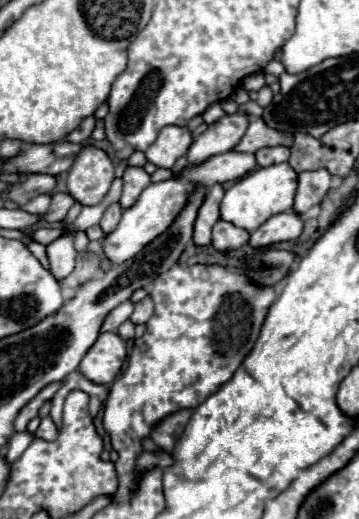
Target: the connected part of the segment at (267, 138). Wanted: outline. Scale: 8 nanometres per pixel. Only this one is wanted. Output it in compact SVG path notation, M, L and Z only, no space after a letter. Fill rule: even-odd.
M253 118L249 122L245 136L241 138L241 142L233 150L253 154L265 146L287 146L287 148L291 148L291 144L293 144L293 136L287 136L287 132L275 132L275 130L267 128L263 124L263 120Z

